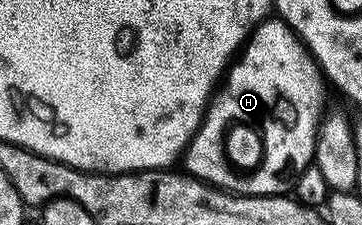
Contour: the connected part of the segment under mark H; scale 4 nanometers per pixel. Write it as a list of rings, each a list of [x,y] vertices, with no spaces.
[[[277,17],[267,18],[265,23],[259,23],[255,27],[254,34],[250,36],[246,46],[242,48],[236,62],[226,72],[214,98],[211,99],[210,107],[206,111],[206,120],[203,121],[202,127],[196,133],[196,137],[190,142],[190,146],[186,148],[184,164],[186,163],[187,168],[185,167],[185,170],[195,179],[201,180],[211,187],[221,188],[226,192],[240,195],[282,195],[287,190],[285,187],[289,183],[291,186],[298,176],[305,173],[315,162],[318,131],[324,120],[322,106],[326,103],[326,91],[328,92],[328,87],[324,82],[322,72],[318,70],[318,65],[315,63],[314,58],[310,56],[309,51],[306,50],[301,39],[295,35],[293,29]]]

